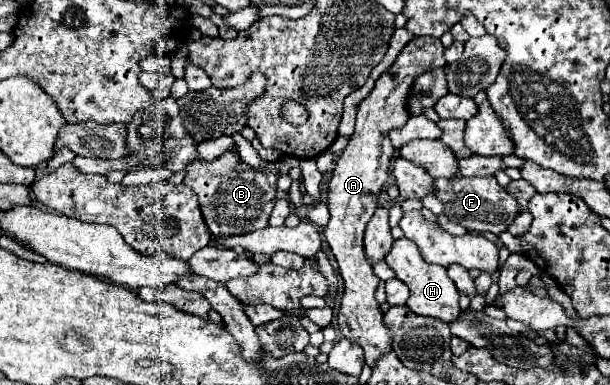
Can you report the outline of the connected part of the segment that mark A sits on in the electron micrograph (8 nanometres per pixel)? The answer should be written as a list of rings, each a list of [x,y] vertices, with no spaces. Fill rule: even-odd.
[[[419,36],[413,38],[401,50],[393,66],[375,80],[371,94],[359,102],[355,132],[347,148],[343,150],[341,158],[337,160],[337,166],[329,182],[327,206],[331,218],[323,228],[323,236],[337,258],[339,274],[343,276],[345,282],[345,294],[341,298],[337,322],[343,336],[357,342],[365,350],[365,362],[371,368],[375,366],[375,360],[383,356],[383,352],[391,352],[393,348],[391,348],[391,330],[387,328],[383,320],[383,312],[375,300],[375,290],[381,280],[375,276],[373,266],[367,260],[367,254],[363,252],[363,232],[379,204],[381,188],[389,180],[389,168],[391,168],[391,158],[395,148],[387,138],[387,134],[391,128],[401,128],[409,118],[407,92],[411,92],[411,82],[415,82],[415,78],[421,76],[423,72],[429,72],[439,66],[445,66],[441,40],[435,40],[431,36]],[[379,134],[383,134],[383,138],[379,138]]]

